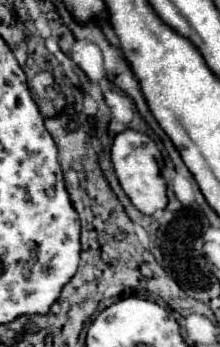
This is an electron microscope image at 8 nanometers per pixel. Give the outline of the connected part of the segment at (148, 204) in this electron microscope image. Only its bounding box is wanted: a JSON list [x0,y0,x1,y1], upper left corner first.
[112,130,166,214]

